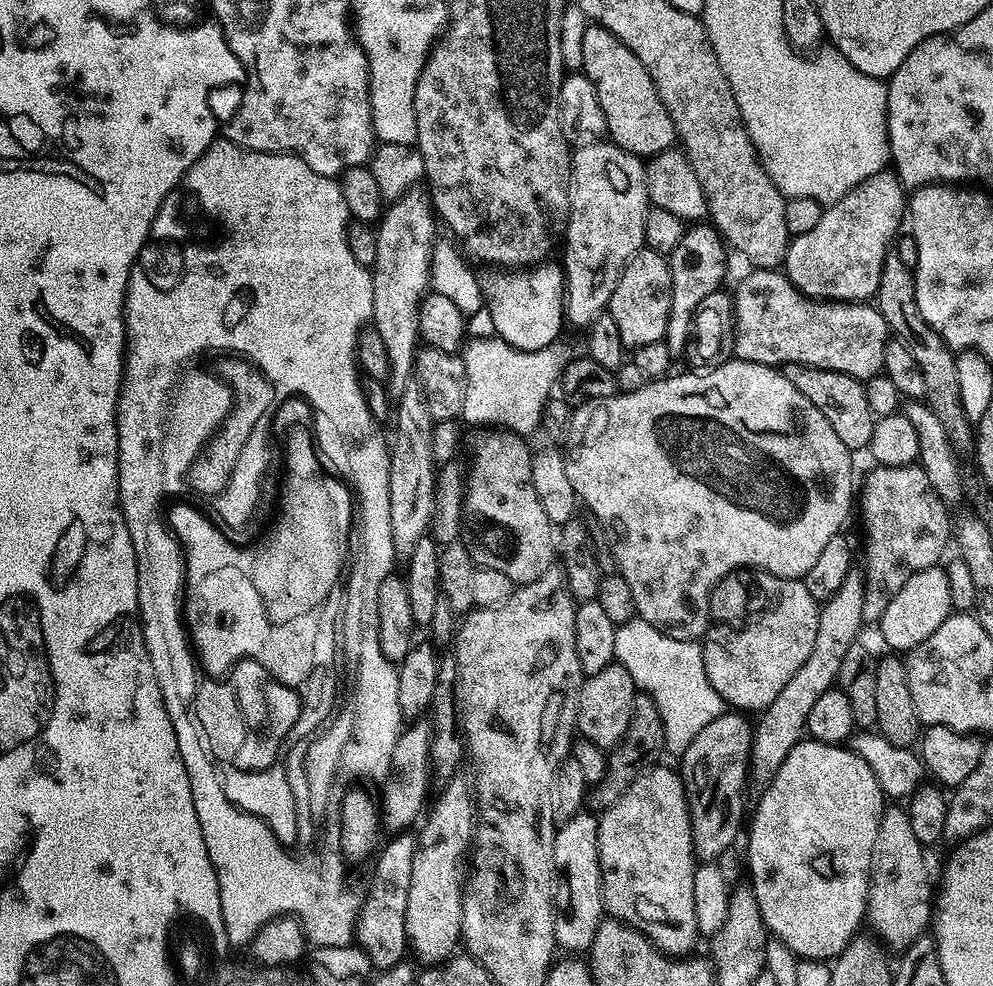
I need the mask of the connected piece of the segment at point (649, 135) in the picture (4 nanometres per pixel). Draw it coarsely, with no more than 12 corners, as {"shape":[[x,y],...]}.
{"shape":[[610,30],[582,34],[606,136],[641,158],[677,143],[642,62]]}

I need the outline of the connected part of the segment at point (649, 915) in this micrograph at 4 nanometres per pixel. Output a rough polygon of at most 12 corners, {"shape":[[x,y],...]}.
{"shape":[[679,771],[599,813],[604,911],[677,958],[698,940]]}

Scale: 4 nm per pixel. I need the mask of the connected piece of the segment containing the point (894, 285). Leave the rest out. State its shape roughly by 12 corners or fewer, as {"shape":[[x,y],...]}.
{"shape":[[884,256],[874,306],[914,354],[928,409],[959,449],[974,426],[959,398],[957,353],[922,318],[916,277]]}

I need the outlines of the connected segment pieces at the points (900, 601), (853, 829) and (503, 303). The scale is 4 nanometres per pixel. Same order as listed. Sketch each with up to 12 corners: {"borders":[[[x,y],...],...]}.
{"borders":[[[943,567],[918,570],[878,625],[896,654],[953,615]],[[805,738],[763,789],[746,872],[764,925],[831,962],[868,911],[886,797]],[[552,262],[496,280],[486,300],[499,339],[551,348],[565,327]]]}

